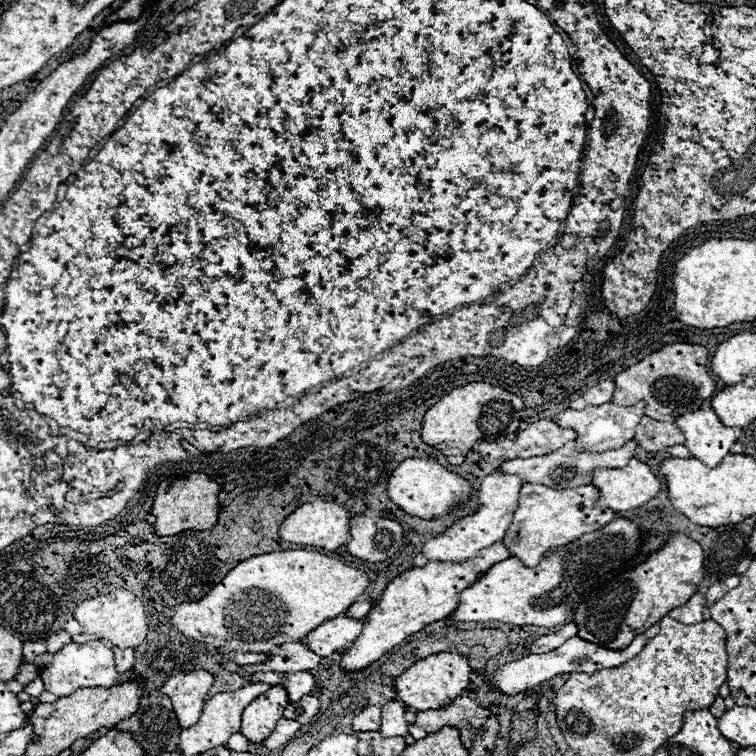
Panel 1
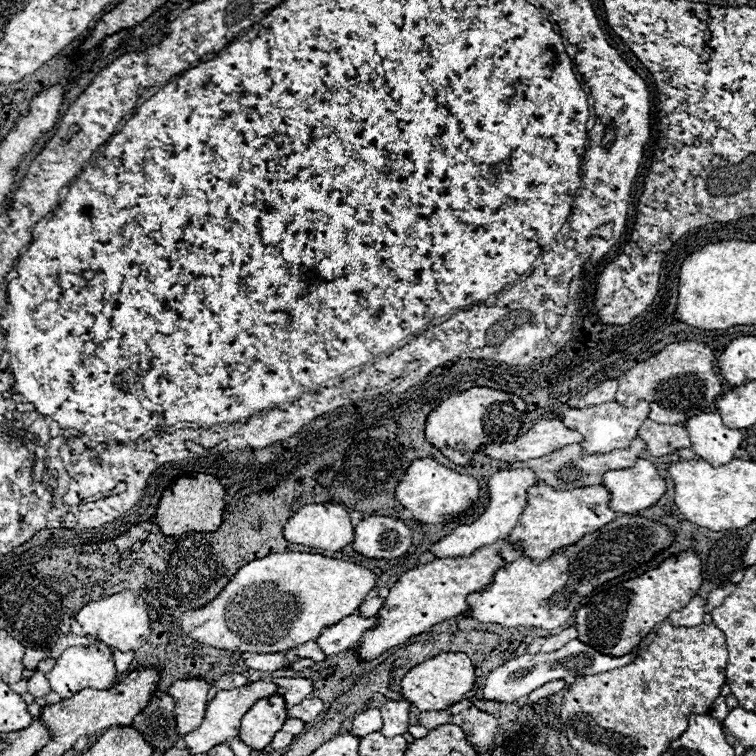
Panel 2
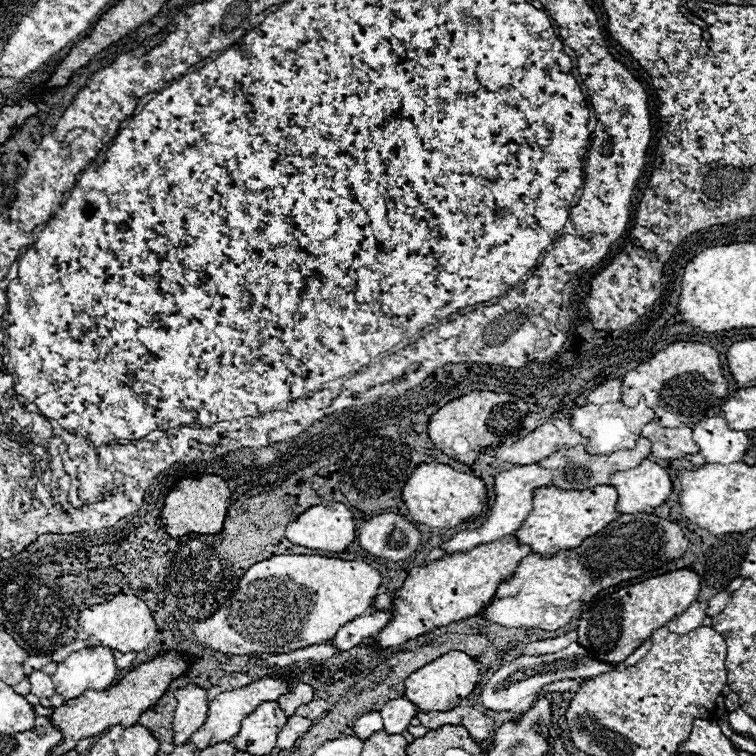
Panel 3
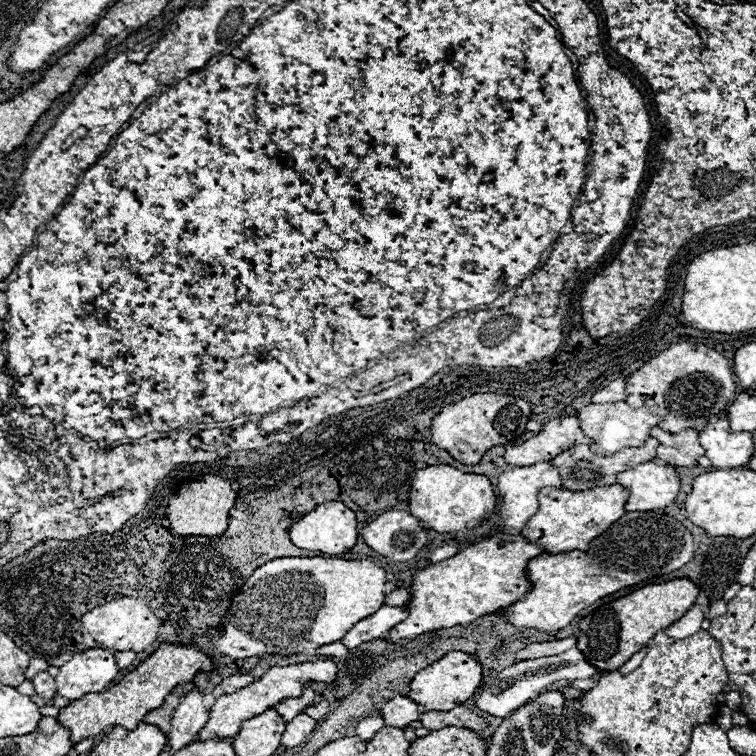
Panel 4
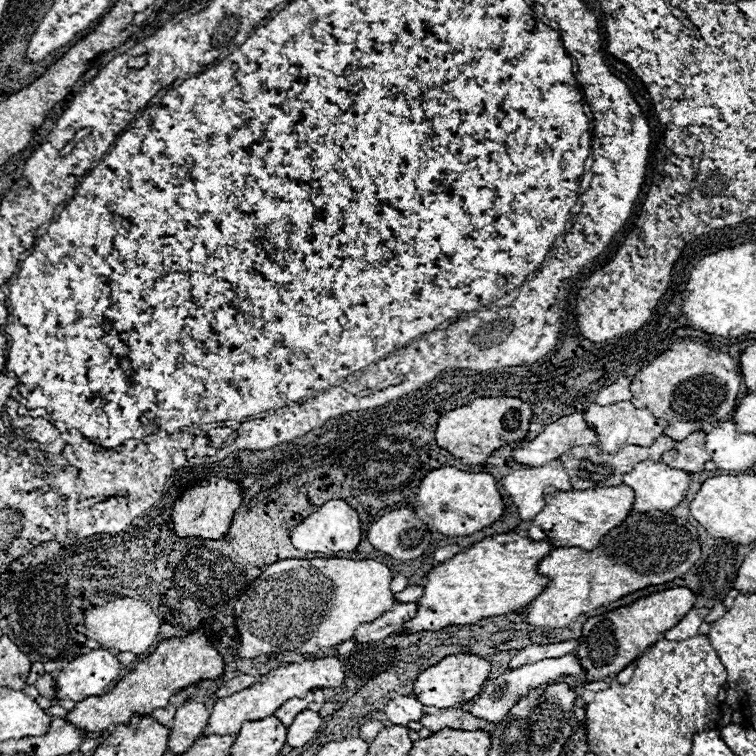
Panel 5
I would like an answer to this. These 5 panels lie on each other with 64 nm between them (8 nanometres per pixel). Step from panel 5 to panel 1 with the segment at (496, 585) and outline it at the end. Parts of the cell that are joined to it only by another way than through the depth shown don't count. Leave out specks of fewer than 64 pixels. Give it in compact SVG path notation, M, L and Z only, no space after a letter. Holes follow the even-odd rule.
M496 542L494 546L480 550L478 556L470 558L468 562L462 564L428 562L422 568L412 568L392 578L384 588L384 592L380 594L380 600L374 602L370 614L366 618L360 618L364 626L362 634L358 634L358 638L348 648L342 650L342 660L340 660L342 670L358 672L370 666L372 662L380 660L394 646L402 644L410 634L450 616L450 612L454 612L458 606L458 594L470 584L474 584L480 578L480 574L484 574L492 564L506 560L510 556L512 554L504 548L504 544Z

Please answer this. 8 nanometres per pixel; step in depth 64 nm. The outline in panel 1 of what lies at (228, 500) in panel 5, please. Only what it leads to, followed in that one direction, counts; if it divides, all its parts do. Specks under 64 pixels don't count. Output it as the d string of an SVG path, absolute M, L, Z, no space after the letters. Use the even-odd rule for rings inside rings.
M190 474L186 478L166 478L154 494L152 516L156 518L154 530L158 536L178 534L182 530L208 530L218 522L218 492L220 486L206 474Z

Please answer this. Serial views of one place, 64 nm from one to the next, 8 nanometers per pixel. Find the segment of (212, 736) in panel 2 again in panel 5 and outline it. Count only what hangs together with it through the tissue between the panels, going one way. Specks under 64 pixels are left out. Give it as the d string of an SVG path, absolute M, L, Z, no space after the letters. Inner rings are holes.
M328 656L324 660L304 660L304 662L292 662L288 666L276 666L268 674L260 676L254 686L250 686L242 692L236 692L232 696L220 698L212 708L210 720L208 720L202 736L238 734L246 720L260 720L264 716L270 716L290 698L304 698L308 690L338 688L342 684L344 684L344 672L342 672L342 664L336 656Z

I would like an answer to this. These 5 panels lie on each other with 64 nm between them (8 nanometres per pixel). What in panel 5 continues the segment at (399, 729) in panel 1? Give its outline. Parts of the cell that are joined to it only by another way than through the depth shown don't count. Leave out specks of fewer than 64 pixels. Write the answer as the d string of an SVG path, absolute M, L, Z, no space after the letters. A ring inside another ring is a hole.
M398 696L394 700L390 700L384 706L384 714L386 718L396 724L396 726L406 726L408 722L416 722L422 718L424 714L424 704L420 704L414 696Z

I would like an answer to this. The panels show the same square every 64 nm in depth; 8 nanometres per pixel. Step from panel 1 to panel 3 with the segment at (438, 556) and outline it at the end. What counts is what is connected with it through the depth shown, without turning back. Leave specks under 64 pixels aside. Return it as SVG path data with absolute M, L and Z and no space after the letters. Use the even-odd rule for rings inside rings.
M528 464L528 466L514 466L510 470L500 472L494 478L494 504L492 510L488 514L488 518L474 530L460 530L456 536L452 536L448 542L444 542L440 548L446 550L446 554L458 554L458 552L468 552L480 544L490 544L498 538L504 538L512 532L516 532L520 528L520 524L524 522L524 518L530 514L532 510L532 492L538 486L548 486L552 484L552 474L550 470L544 470L536 464Z

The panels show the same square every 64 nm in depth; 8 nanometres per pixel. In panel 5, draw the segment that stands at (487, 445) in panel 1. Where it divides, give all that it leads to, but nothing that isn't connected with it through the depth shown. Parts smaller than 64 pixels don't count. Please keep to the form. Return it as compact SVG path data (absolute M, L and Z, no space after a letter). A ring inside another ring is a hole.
M576 412L548 424L544 432L530 440L524 448L514 450L512 460L516 460L518 464L542 466L560 458L572 446L580 444L598 444L598 438L594 430L588 428L582 414Z

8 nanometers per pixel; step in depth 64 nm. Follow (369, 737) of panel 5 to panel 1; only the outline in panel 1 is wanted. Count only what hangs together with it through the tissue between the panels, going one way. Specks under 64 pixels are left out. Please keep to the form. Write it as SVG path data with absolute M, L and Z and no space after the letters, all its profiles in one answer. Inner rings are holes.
M368 706L364 712L360 712L358 716L354 716L352 720L354 730L378 730L380 726L380 708L378 706Z

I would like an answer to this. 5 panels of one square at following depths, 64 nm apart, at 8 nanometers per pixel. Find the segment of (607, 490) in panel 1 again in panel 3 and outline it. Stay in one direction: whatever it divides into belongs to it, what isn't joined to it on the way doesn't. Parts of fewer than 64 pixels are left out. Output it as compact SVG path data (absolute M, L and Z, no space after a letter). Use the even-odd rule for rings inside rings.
M644 458L636 468L614 472L610 486L618 490L616 510L620 514L648 512L660 506L672 492L670 476L656 462Z

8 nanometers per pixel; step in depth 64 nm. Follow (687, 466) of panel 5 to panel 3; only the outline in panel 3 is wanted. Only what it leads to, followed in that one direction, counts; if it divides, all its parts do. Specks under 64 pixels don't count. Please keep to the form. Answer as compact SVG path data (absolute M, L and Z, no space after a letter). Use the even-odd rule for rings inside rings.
M648 422L642 428L642 436L652 444L652 456L656 458L684 458L684 454L696 454L698 446L692 440L692 430L688 426L664 428L656 422Z

